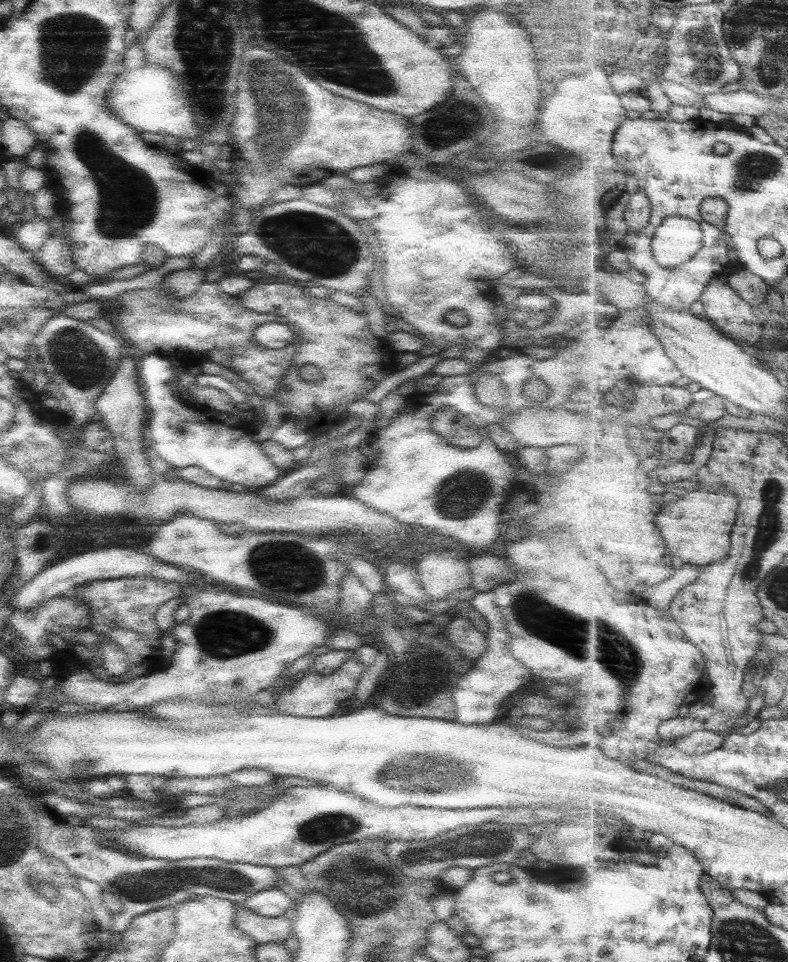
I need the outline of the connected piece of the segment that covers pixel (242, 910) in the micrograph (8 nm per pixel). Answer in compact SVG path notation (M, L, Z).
M240 903L236 916L237 928L252 936L258 945L284 944L294 934L293 920L284 915L272 918L260 916L244 903Z

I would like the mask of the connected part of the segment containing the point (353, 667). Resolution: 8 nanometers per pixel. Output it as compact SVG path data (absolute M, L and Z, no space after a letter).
M359 661L346 662L336 672L321 676L307 676L295 683L296 686L284 694L278 696L278 706L280 710L287 715L322 718L334 714L334 710L338 708L338 704L346 698L354 696L356 684L360 682L364 672L367 670L366 666Z

